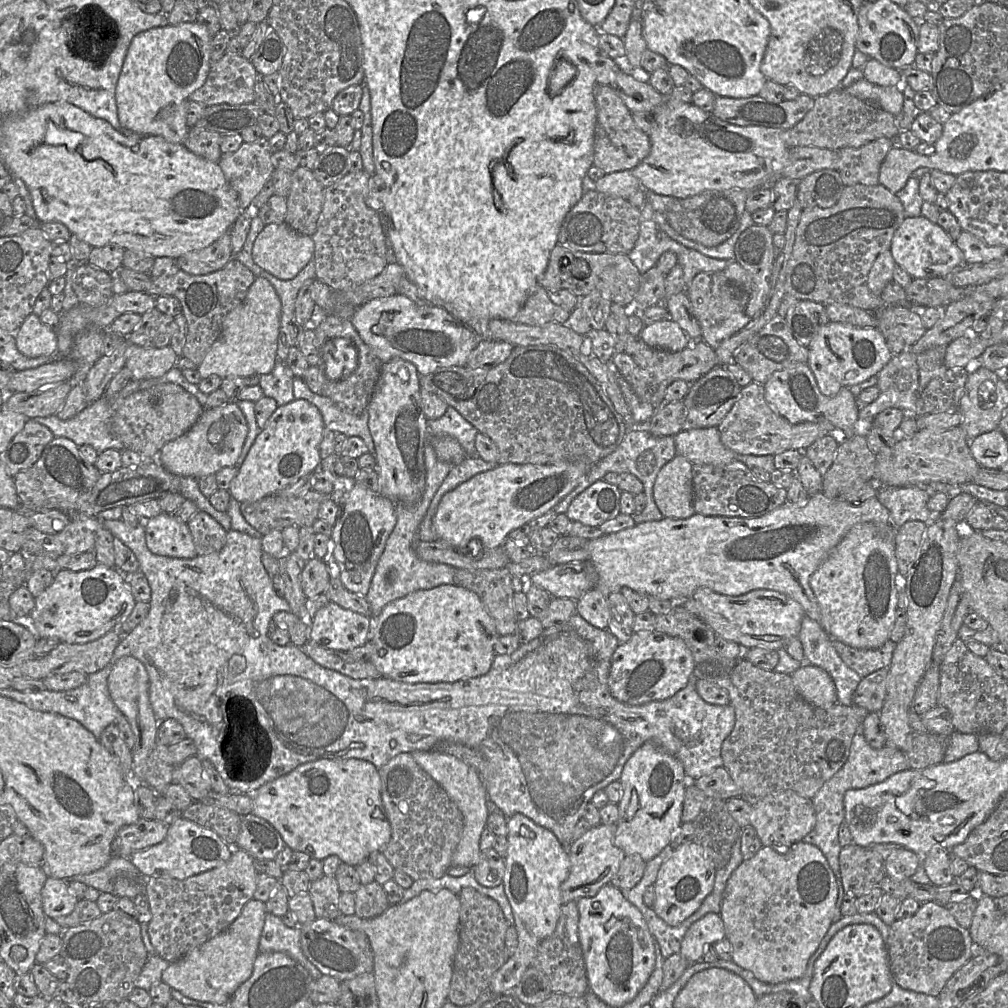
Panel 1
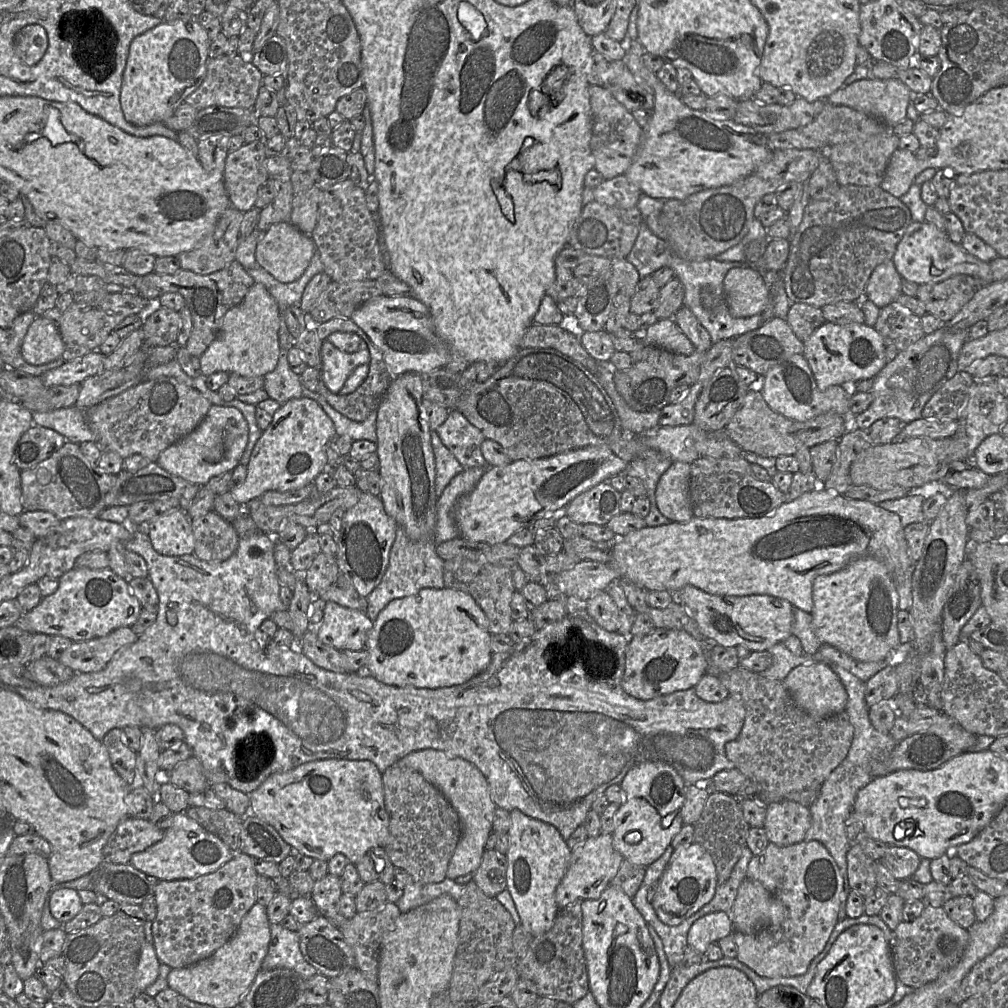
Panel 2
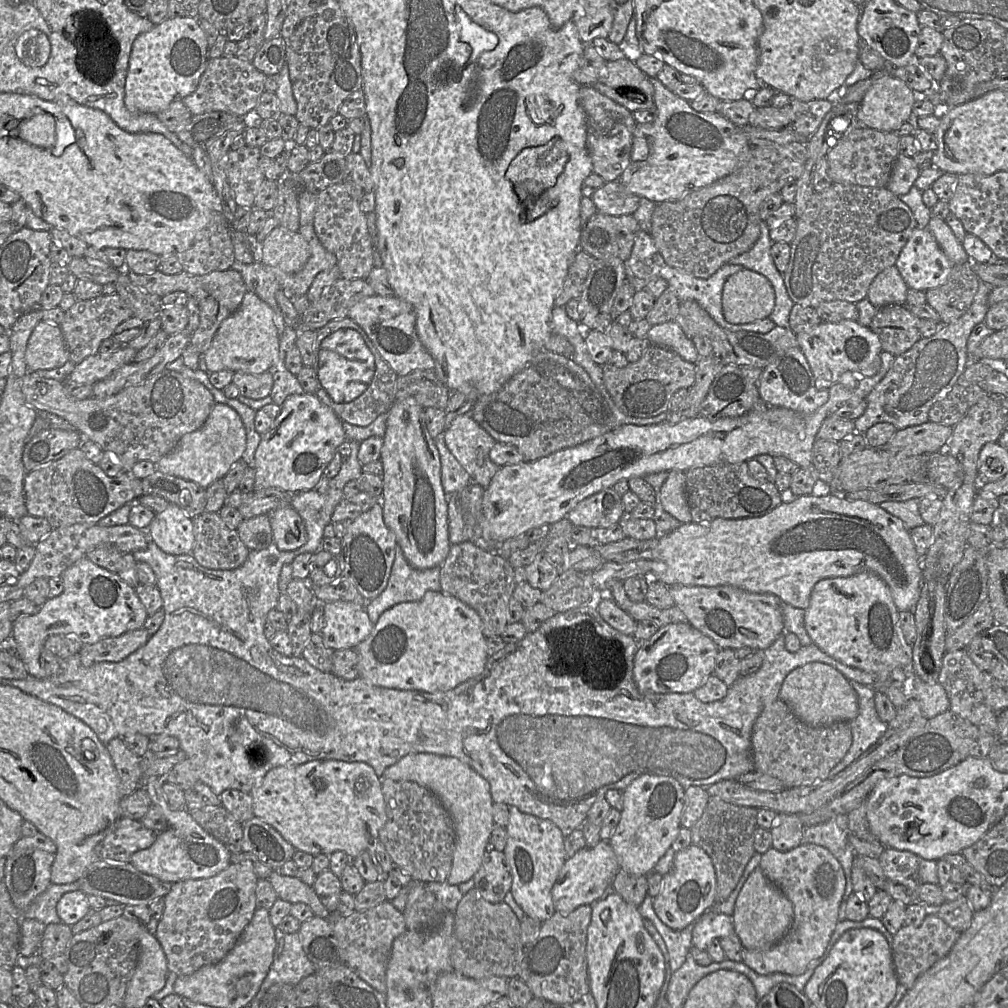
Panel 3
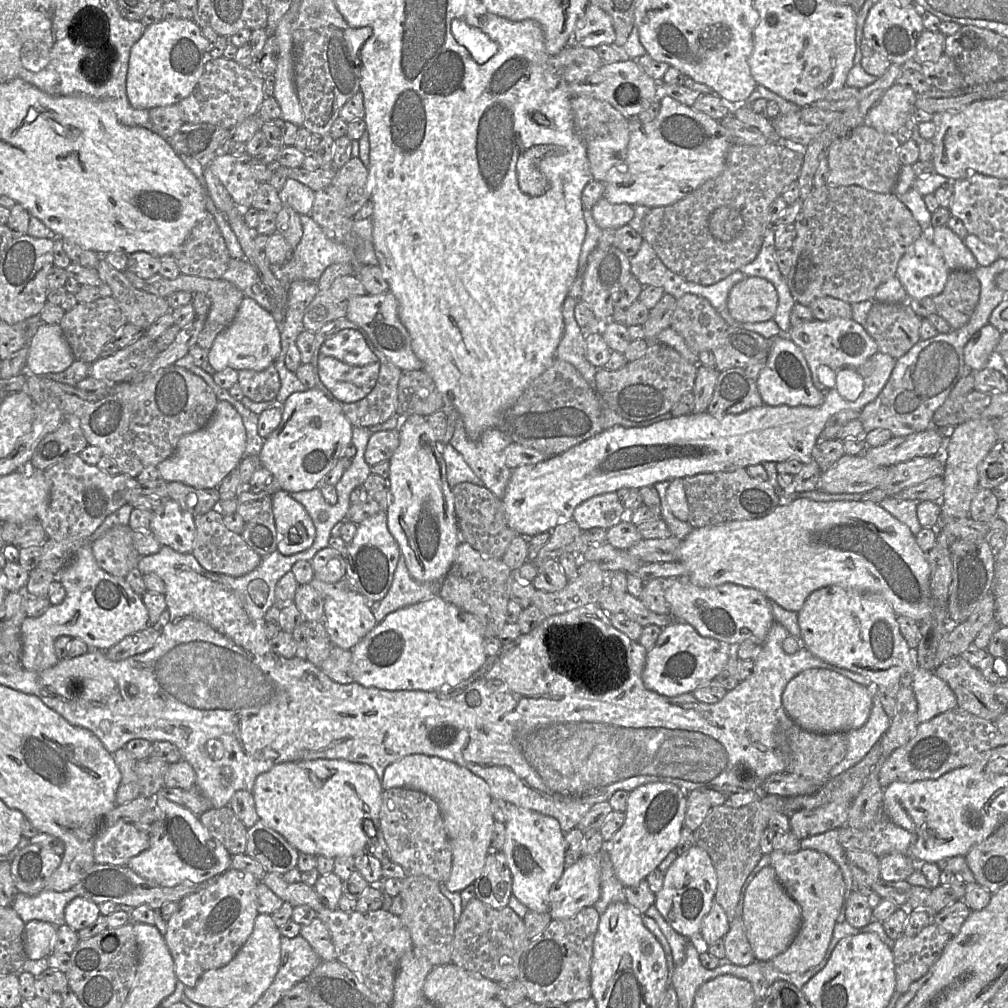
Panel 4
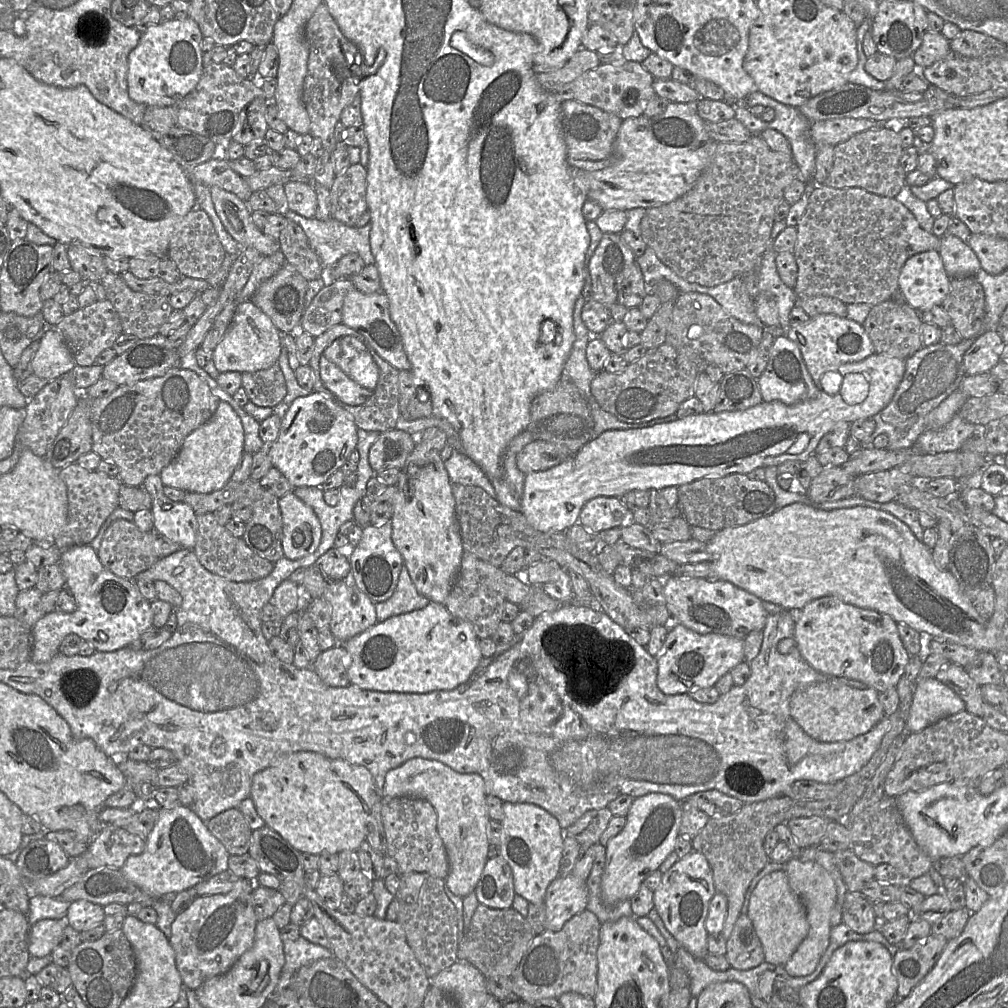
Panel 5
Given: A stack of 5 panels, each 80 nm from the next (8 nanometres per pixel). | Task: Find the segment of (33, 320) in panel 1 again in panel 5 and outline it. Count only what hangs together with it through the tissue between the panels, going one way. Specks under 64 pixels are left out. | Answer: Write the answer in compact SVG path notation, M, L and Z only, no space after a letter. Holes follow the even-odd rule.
M54 327L39 340L39 348L30 362L30 372L50 381L65 375L75 365L64 338Z

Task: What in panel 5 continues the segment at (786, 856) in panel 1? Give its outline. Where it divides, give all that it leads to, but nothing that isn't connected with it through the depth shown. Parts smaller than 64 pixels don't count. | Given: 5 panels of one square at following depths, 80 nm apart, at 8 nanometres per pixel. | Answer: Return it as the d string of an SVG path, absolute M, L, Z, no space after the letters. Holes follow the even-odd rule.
M793 857L785 863L784 872L787 874L791 889L802 900L809 923L809 933L799 945L791 959L784 965L790 976L802 977L810 975L817 967L821 957L829 946L831 931L831 913L837 898L837 888L829 872L814 861L801 861Z

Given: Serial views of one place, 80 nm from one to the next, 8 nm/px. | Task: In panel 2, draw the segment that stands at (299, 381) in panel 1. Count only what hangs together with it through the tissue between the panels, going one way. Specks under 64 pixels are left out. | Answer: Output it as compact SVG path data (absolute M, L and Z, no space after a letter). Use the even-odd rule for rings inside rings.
M302 388L302 396L316 401L333 421L337 436L348 436L352 441L377 441L376 418L377 412L372 412L364 421L356 422L335 410L318 392Z

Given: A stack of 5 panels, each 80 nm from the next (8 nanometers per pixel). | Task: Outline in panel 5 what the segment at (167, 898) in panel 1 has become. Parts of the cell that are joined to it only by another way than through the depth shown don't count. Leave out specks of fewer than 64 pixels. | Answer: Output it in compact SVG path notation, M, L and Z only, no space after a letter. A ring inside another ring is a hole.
M239 878L226 894L197 896L173 921L169 943L175 952L175 963L183 984L198 989L206 980L226 973L253 945L258 922L252 892L255 881Z

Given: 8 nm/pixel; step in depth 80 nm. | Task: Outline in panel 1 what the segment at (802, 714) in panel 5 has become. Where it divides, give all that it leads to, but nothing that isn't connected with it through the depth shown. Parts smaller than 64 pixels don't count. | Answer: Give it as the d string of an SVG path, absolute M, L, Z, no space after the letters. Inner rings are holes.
M801 666L791 674L798 693L810 704L828 708L838 703L836 687L831 676L814 666Z

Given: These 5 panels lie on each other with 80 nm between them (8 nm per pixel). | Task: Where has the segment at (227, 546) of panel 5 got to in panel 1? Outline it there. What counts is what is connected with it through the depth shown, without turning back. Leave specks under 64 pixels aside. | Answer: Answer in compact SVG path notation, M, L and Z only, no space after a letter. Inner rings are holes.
M198 511L187 526L198 556L219 552L225 546L227 531L209 514Z

